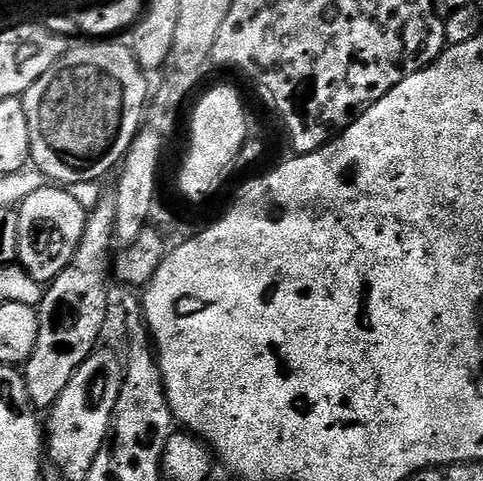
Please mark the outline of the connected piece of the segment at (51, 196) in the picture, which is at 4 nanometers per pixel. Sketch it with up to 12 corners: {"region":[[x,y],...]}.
{"region":[[44,185],[18,206],[19,265],[51,284],[89,211]]}

